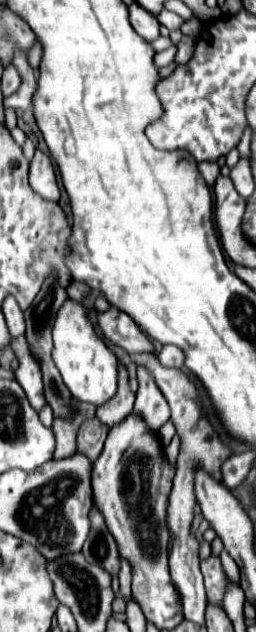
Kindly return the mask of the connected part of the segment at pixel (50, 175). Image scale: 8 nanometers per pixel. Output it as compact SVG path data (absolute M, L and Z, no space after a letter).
M39 149L35 151L35 157L31 161L29 185L43 199L59 201L59 187L57 187L57 179L55 179L55 171L53 171L51 159Z

